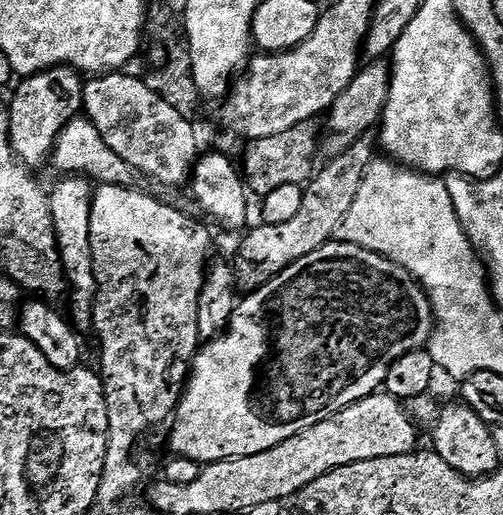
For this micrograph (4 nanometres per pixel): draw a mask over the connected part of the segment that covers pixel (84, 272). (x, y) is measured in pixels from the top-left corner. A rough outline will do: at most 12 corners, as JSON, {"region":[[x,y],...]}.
{"region":[[64,177],[48,200],[72,291],[70,319],[92,327],[94,187]]}

